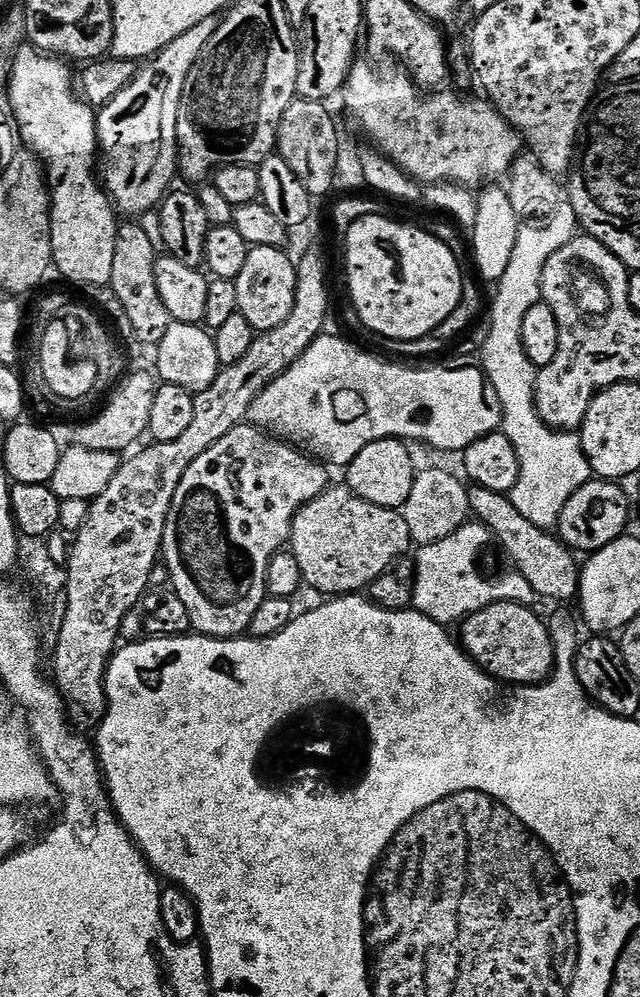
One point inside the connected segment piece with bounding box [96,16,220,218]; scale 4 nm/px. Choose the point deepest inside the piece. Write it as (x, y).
(139, 155)

